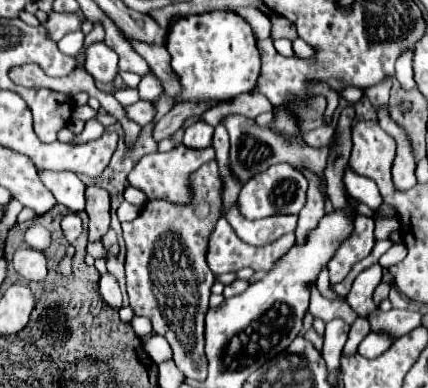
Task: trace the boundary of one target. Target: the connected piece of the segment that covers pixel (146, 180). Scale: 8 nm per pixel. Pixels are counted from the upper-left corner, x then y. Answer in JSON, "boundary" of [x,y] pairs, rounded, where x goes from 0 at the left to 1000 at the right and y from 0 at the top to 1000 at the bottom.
{"boundary":[[[432,371],[409,376],[395,392],[357,392],[329,407],[329,418],[306,438],[306,479],[334,490],[348,515],[357,510],[386,510],[414,526],[432,526],[446,510],[446,490],[423,490],[423,459],[456,443],[470,423],[484,423],[502,407],[502,392],[493,376],[484,381],[442,381]]]}

